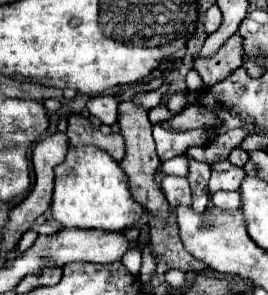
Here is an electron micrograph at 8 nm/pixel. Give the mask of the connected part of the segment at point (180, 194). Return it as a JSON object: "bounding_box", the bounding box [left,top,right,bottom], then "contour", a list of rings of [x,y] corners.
{"bounding_box":[161,176,191,208],"contour":[[[165,176],[161,182],[163,194],[167,198],[167,202],[171,204],[171,208],[177,206],[191,206],[191,188],[187,178],[179,178],[179,176]]]}

